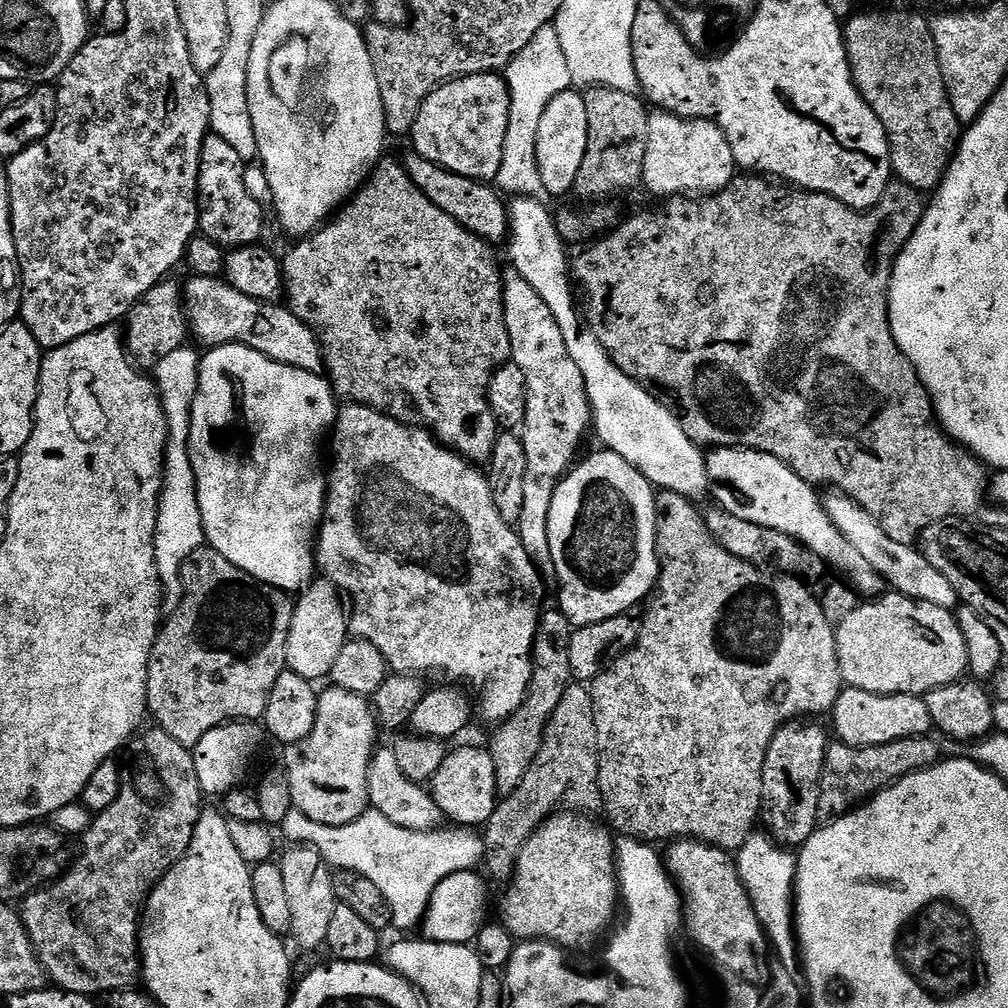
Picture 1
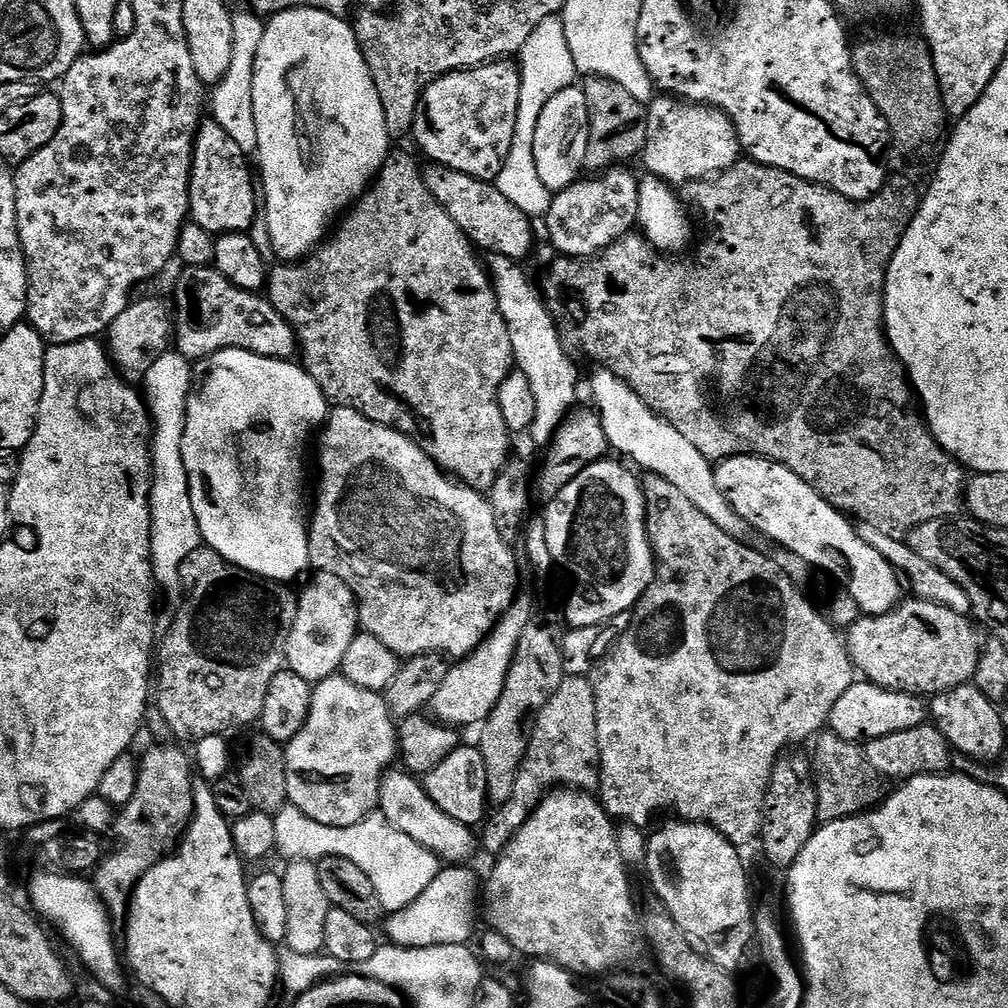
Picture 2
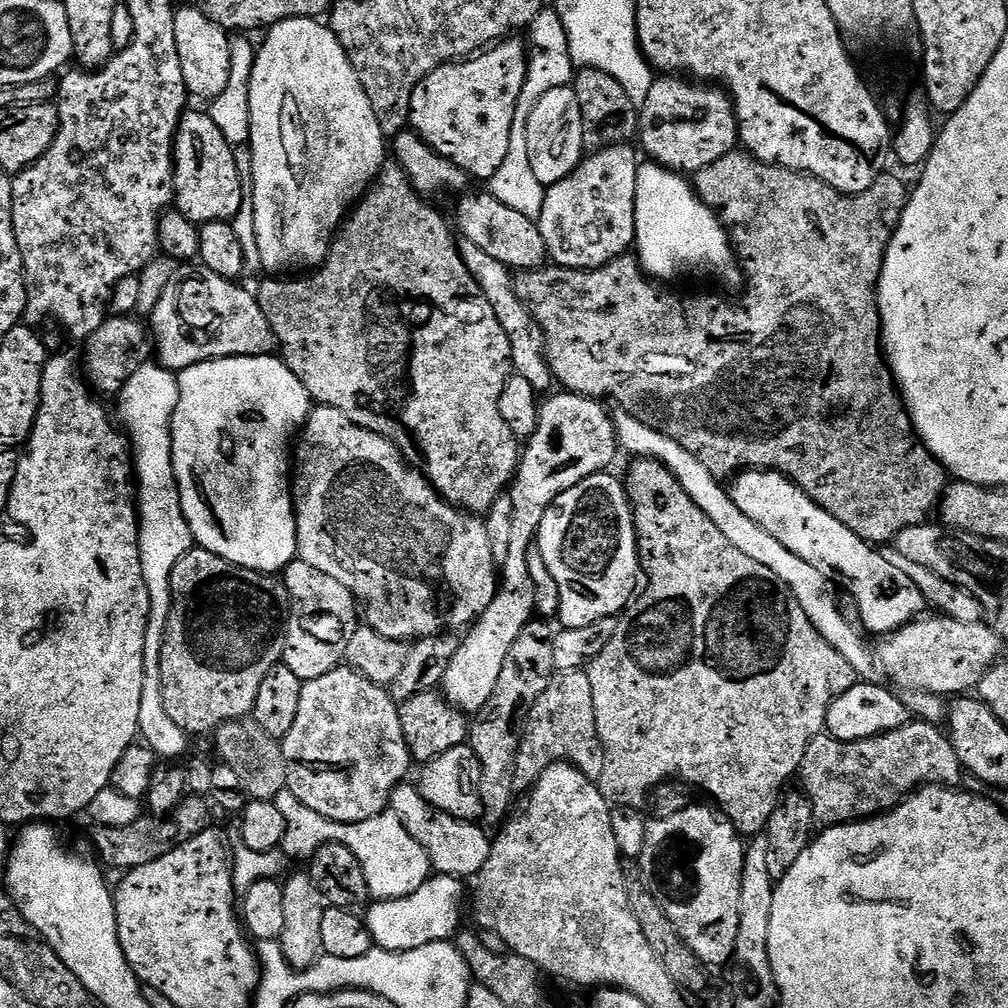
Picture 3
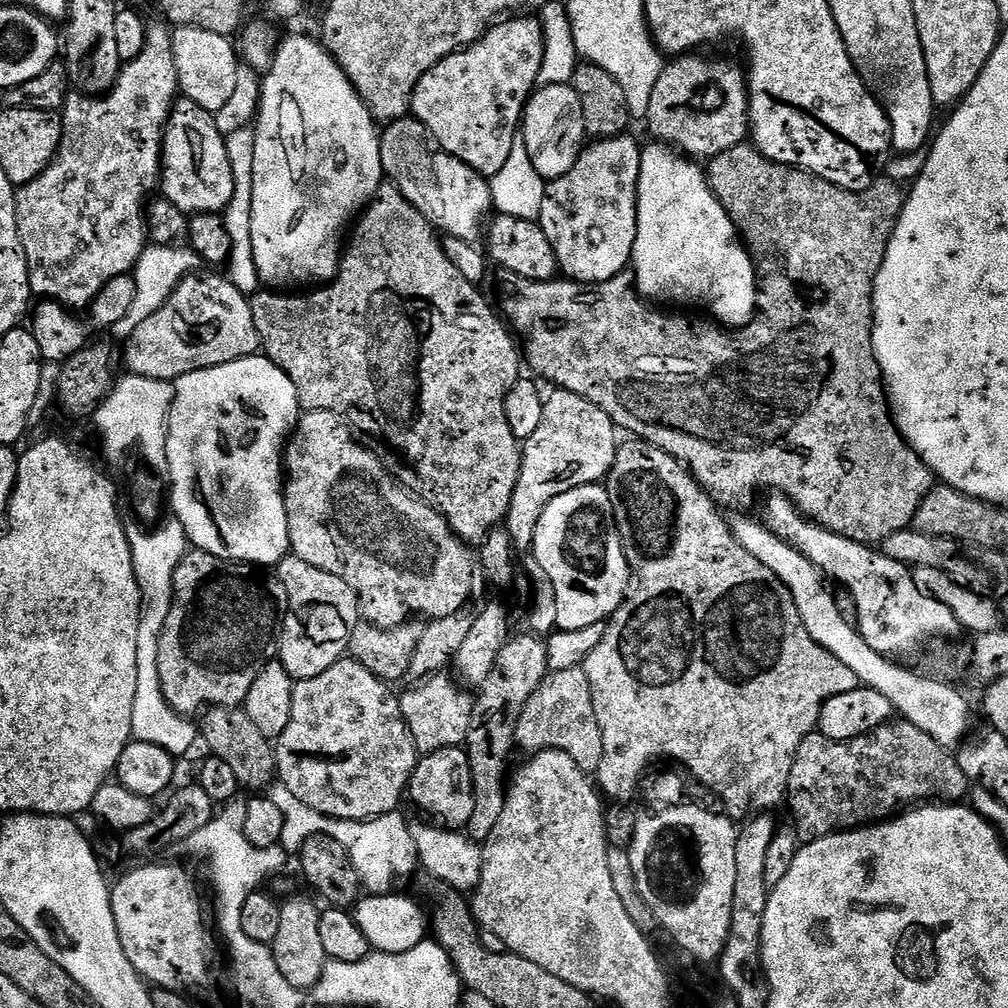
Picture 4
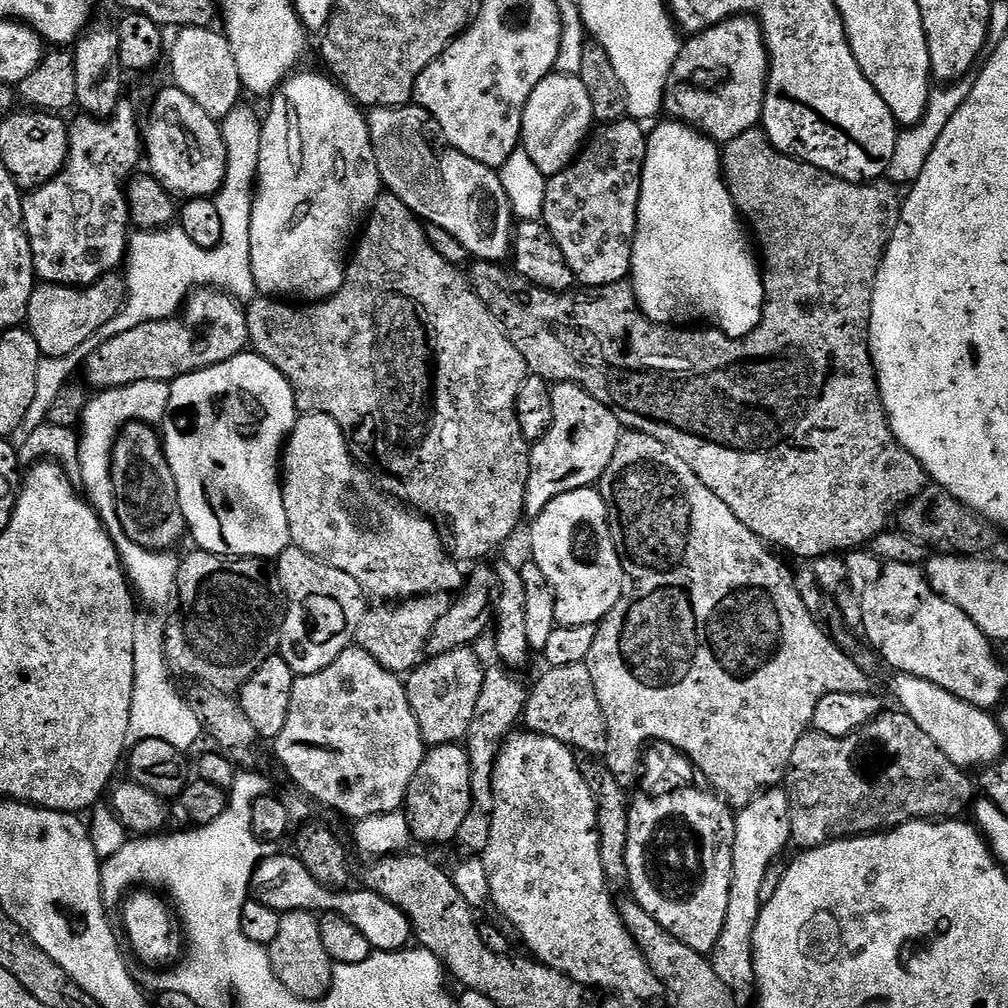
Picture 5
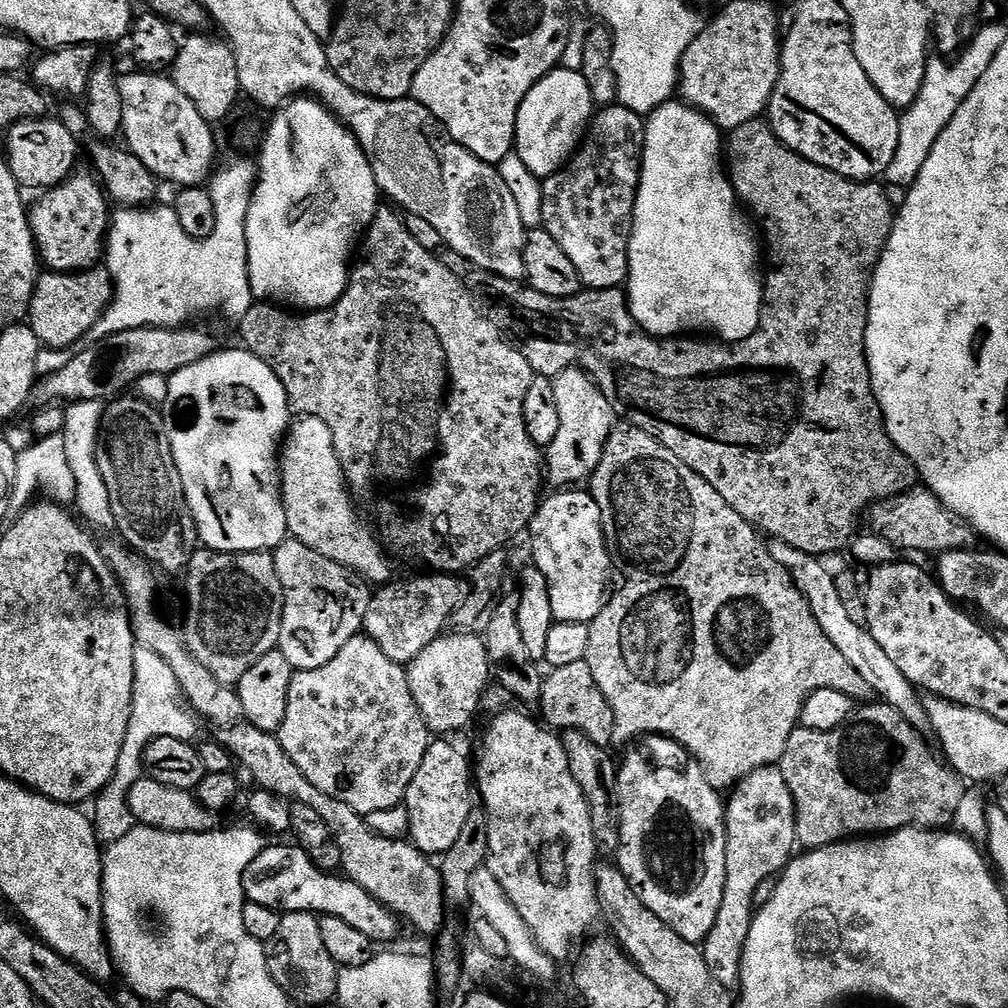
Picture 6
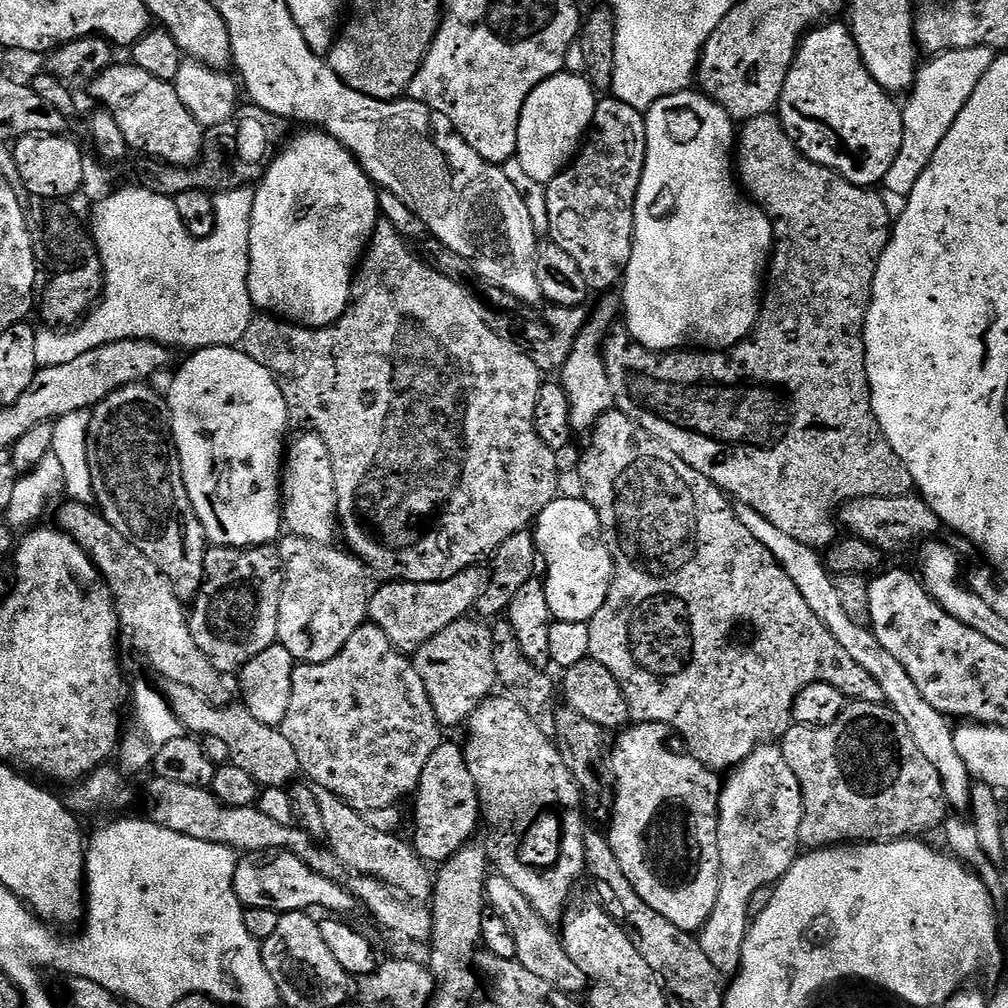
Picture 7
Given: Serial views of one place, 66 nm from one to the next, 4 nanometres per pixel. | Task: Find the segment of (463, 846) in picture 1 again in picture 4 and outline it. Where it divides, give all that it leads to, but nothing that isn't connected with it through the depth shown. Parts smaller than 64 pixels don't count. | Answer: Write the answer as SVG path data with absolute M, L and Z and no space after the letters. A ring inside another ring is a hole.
M279 782L273 783L267 789L266 795L270 798L270 802L274 802L282 810L282 838L280 839L279 847L283 848L285 852L289 854L299 853L302 845L315 836L334 838L338 842L342 842L342 846L346 846L349 852L352 853L356 861L356 869L360 875L361 885L372 894L391 893L393 891L392 883L395 880L404 880L412 871L417 871L420 859L418 858L416 843L412 837L412 829L409 821L406 822L400 817L401 813L399 811L379 816L373 820L339 820L338 818L330 818L326 814L306 806L306 802L299 800L289 788Z

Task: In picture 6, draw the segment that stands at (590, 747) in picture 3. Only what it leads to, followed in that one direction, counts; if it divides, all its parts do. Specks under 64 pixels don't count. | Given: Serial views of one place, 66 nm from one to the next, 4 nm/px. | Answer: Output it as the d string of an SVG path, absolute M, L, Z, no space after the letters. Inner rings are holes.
M587 660L570 662L570 666L552 668L544 677L544 689L540 699L542 709L544 708L543 719L549 729L559 729L558 726L561 724L561 729L579 730L599 744L608 746L613 743L616 715L598 682L594 680L594 674L590 672Z

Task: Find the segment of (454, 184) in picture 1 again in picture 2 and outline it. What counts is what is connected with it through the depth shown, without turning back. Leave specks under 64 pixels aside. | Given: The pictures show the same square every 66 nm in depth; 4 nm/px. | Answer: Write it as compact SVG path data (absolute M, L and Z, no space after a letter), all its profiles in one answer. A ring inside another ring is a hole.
M429 163L427 167L423 173L430 194L434 194L438 206L442 206L442 210L446 210L446 214L458 222L462 234L466 234L466 238L477 249L485 248L485 253L524 262L531 254L532 243L536 240L532 233L533 221L529 216L507 201L495 186L490 186L489 181L470 178L470 174L455 172L453 168L441 164Z

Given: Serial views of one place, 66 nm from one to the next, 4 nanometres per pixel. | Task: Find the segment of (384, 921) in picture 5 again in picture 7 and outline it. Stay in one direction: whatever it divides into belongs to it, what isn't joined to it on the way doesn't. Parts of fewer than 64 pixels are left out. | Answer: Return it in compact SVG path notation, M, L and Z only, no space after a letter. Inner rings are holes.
M249 852L243 858L237 859L234 870L234 894L238 894L238 902L245 908L257 908L258 910L274 910L278 913L286 912L308 912L317 904L320 908L325 908L325 913L342 914L338 912L348 912L355 909L357 903L352 893L340 880L331 880L322 874L314 874L310 866L294 854L289 852Z

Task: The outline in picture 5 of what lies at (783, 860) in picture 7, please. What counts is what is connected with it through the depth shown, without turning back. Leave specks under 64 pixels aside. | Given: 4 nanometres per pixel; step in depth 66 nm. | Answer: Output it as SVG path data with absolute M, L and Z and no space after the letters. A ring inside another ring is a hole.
M769 790L755 796L745 808L735 813L734 830L734 866L732 867L732 889L730 907L726 912L726 926L722 928L722 938L710 954L714 974L730 986L736 999L741 1002L751 1001L756 990L754 974L755 930L760 916L760 891L762 878L771 864L781 859L784 847L789 847L790 802L784 790Z

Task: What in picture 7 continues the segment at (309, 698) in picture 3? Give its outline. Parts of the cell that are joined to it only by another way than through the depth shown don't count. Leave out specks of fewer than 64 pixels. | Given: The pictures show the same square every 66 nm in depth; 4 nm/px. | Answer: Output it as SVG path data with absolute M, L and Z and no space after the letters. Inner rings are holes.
M365 622L358 630L354 630L354 634L350 634L346 646L342 646L342 650L338 654L334 654L334 658L317 664L297 663L290 686L290 710L286 710L286 718L280 723L279 729L286 734L290 746L294 746L294 754L298 754L301 773L305 777L308 775L307 779L316 788L325 788L330 790L330 794L338 794L338 798L345 800L355 812L362 813L382 810L382 806L395 808L401 803L399 800L403 796L411 797L422 778L422 769L430 759L430 754L434 754L434 750L442 742L440 723L436 721L434 706L430 706L430 694L426 694L426 686L422 682L422 678L418 678L415 663L405 653L398 651L390 642L390 638L386 638L382 629L371 622Z

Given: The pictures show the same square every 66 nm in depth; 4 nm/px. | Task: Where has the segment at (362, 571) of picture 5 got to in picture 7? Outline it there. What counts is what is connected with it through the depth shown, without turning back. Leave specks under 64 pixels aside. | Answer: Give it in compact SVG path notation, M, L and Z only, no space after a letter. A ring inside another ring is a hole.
M305 431L289 443L282 461L282 524L293 536L332 544L338 536L334 466L326 442L315 432Z

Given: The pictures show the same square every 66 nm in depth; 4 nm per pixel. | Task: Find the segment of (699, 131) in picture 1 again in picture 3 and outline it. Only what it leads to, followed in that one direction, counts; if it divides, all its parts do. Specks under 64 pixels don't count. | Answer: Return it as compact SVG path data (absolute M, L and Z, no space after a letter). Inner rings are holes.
M676 74L653 79L646 102L639 105L638 144L645 157L681 174L694 174L710 162L718 162L738 144L736 110L727 91Z

